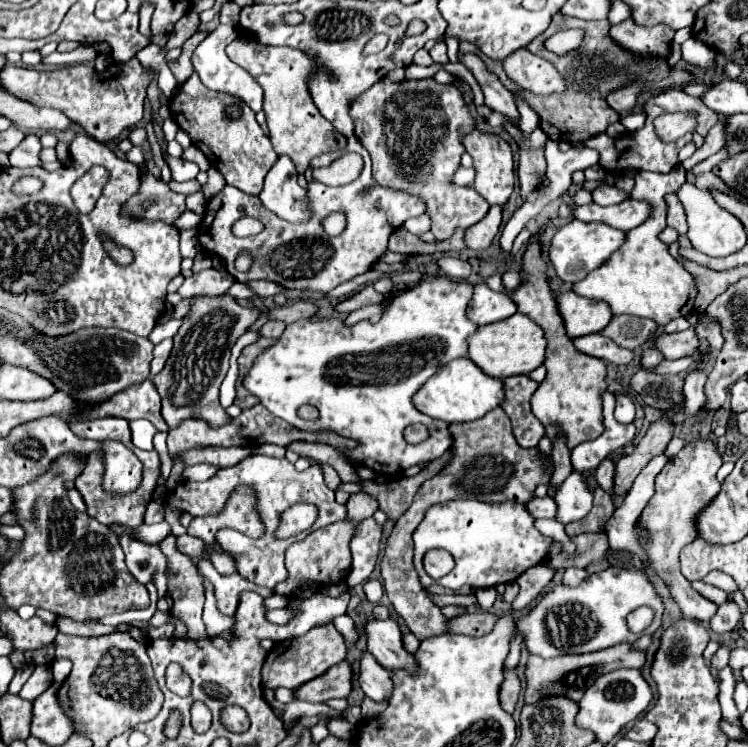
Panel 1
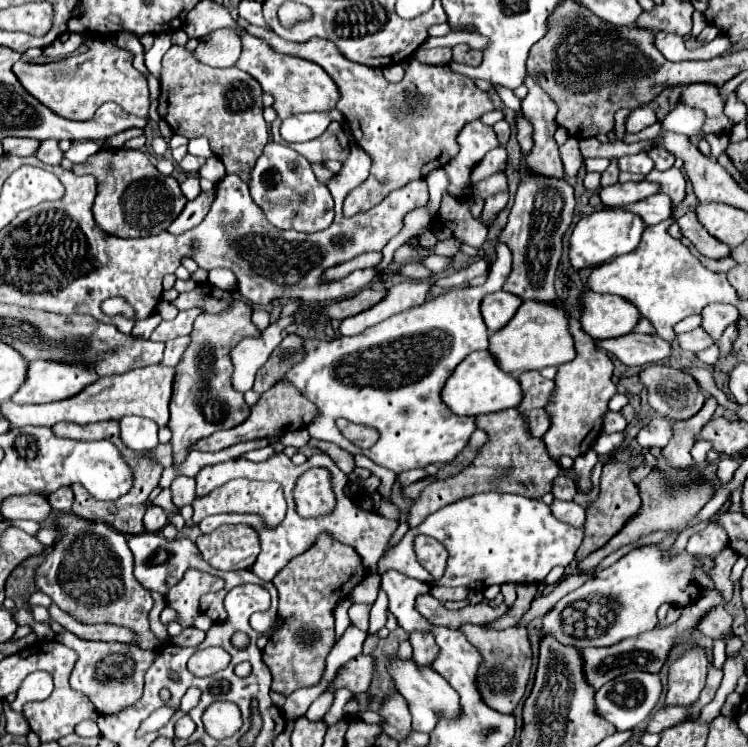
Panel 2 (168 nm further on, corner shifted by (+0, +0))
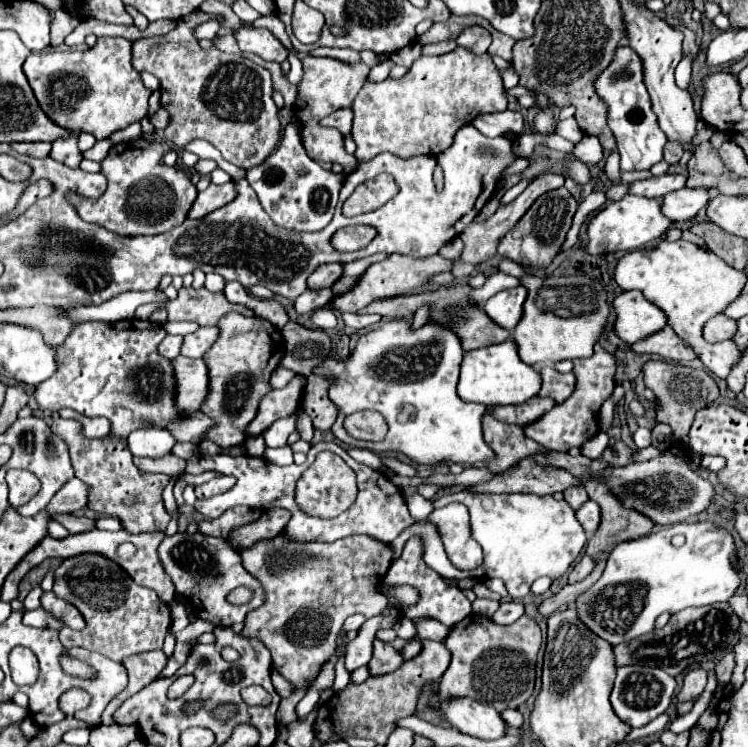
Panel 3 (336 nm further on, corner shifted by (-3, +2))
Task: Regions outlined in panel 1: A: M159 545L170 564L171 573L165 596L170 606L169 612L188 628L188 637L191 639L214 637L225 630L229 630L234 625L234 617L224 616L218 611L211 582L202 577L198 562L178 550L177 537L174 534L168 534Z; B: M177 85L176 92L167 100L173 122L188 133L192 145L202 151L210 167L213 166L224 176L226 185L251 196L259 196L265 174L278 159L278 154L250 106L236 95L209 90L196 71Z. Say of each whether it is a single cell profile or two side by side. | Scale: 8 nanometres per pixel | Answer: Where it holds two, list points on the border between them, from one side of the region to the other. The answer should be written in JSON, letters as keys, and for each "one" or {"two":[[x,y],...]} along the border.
{"A":{"two":[[203,577],[204,605],[201,620],[207,636]]},"B":"one"}

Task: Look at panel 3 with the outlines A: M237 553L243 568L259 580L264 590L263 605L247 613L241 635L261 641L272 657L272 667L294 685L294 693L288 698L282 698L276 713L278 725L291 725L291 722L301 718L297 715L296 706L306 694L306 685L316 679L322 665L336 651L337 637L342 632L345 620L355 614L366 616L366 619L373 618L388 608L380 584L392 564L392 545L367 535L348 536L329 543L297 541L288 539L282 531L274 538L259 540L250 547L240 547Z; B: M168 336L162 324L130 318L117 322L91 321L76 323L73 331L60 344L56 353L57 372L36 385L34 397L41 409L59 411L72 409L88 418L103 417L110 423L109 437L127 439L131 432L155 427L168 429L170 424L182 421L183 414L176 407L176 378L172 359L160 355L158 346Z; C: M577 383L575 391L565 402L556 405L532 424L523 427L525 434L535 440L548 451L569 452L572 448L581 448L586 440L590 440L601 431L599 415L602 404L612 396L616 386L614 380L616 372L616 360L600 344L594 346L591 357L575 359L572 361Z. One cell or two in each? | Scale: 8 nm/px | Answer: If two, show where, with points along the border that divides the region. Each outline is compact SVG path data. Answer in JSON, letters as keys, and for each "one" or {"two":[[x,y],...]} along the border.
{"A":"one","B":"one","C":"one"}

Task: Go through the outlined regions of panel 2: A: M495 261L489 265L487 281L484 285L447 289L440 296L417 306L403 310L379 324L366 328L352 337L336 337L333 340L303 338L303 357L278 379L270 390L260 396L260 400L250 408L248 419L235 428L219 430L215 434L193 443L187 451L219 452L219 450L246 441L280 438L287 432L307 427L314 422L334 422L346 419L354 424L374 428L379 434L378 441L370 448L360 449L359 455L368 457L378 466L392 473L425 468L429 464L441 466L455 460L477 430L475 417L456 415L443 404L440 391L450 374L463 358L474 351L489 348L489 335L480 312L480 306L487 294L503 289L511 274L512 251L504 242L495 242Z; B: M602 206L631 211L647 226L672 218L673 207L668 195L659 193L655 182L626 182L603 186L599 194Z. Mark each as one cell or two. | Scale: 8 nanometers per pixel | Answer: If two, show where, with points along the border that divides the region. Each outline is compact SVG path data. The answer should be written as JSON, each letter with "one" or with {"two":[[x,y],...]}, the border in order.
{"A":{"two":[[277,383],[282,382],[291,385],[309,399],[318,410],[315,420]]},"B":{"two":[[658,193],[653,193],[637,201],[617,207]]}}

